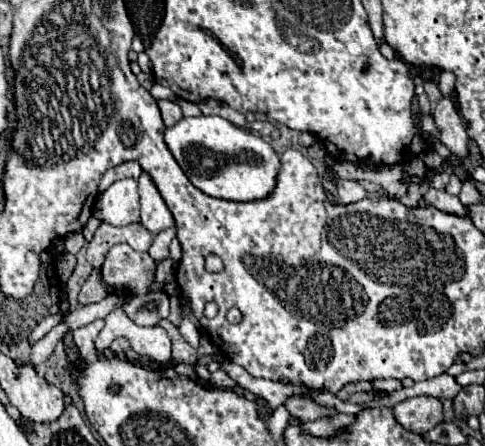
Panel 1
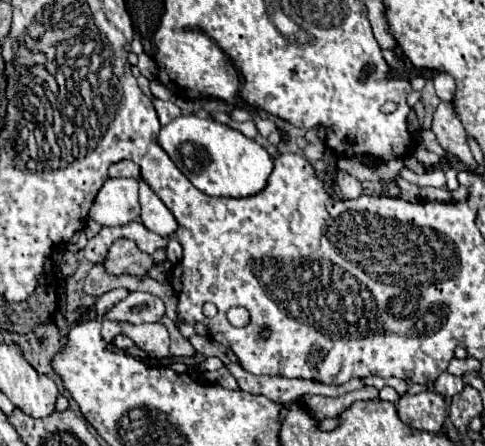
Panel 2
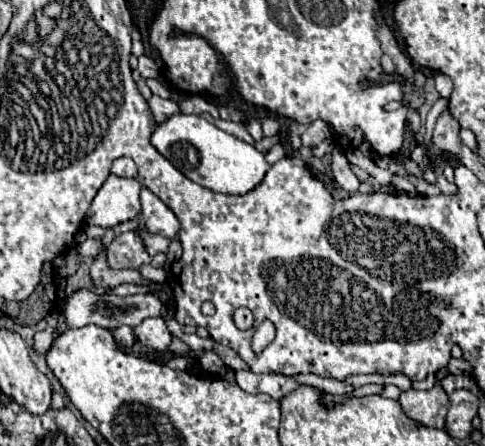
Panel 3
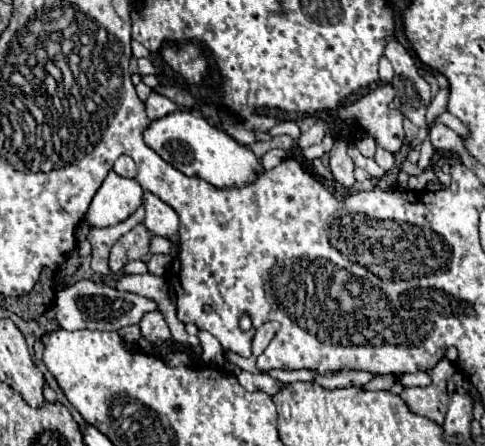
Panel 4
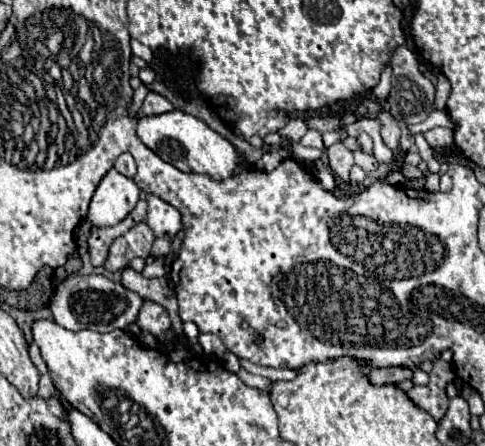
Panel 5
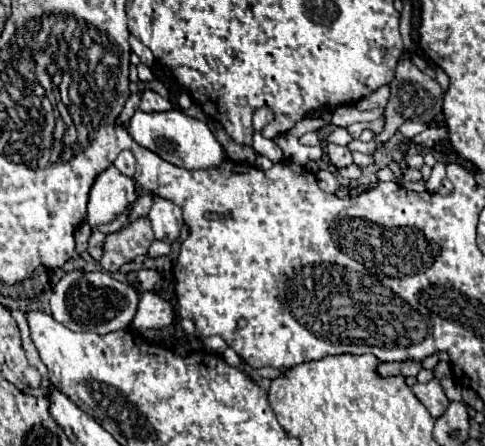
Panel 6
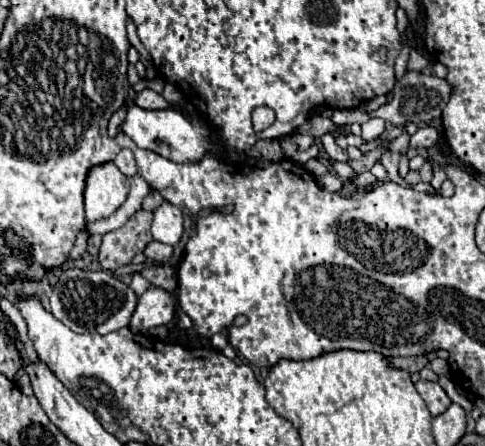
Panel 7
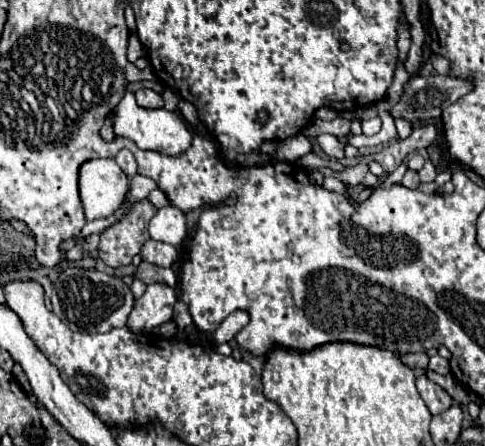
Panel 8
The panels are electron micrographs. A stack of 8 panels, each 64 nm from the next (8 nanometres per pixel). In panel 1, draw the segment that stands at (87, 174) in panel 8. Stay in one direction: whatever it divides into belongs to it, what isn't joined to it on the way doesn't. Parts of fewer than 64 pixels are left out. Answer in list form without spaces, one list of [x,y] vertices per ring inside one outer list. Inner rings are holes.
[[[134,178],[116,180],[96,202],[98,218],[112,226],[128,226],[140,222],[140,194]]]

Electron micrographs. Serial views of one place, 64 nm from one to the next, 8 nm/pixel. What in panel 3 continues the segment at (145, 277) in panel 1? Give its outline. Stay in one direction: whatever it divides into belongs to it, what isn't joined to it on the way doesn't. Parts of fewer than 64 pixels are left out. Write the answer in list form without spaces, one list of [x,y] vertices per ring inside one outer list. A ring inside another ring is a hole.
[[[126,232],[116,236],[106,248],[106,258],[108,258],[108,266],[114,270],[124,270],[124,268],[138,270],[140,266],[152,262],[136,232]]]

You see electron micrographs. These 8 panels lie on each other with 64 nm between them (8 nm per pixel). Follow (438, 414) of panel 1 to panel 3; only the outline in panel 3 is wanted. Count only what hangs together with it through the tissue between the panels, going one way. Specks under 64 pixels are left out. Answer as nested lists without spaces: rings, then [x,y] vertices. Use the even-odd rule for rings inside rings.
[[[440,386],[432,390],[406,390],[400,394],[400,406],[408,418],[428,428],[444,428],[450,400]]]

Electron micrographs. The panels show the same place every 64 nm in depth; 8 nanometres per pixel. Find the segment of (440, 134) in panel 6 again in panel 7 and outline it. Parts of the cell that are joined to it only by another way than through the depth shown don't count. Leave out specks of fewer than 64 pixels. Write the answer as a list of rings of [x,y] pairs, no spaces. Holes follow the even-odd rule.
[[[431,126],[420,128],[412,138],[410,138],[410,148],[430,148],[438,140],[438,132]]]

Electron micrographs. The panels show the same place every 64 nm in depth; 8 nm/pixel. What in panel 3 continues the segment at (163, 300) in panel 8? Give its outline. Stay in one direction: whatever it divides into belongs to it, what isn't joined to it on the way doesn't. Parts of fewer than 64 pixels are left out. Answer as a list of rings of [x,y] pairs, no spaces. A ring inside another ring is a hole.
[[[148,318],[142,324],[138,324],[134,328],[134,336],[140,344],[144,344],[146,348],[152,348],[156,352],[166,352],[172,340],[170,330],[166,328],[164,318]]]

